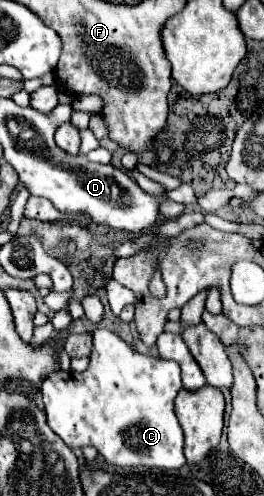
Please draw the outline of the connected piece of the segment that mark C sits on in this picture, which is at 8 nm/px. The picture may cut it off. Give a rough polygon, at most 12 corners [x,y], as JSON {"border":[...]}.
{"border":[[92,331],[40,387],[50,429],[108,465],[180,469],[176,361]]}

